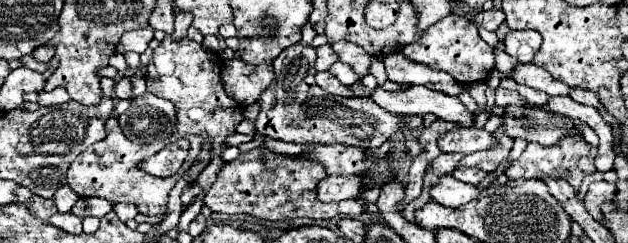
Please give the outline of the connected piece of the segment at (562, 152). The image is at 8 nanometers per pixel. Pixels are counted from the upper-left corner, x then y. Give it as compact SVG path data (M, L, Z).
M562 139L562 141L558 141L558 149L554 145L552 147L542 147L538 143L528 143L524 153L516 161L512 161L506 175L510 179L548 179L548 177L556 177L556 179L568 181L578 191L580 185L582 185L582 179L590 173L596 173L594 159L596 159L596 147L588 145L584 139Z

